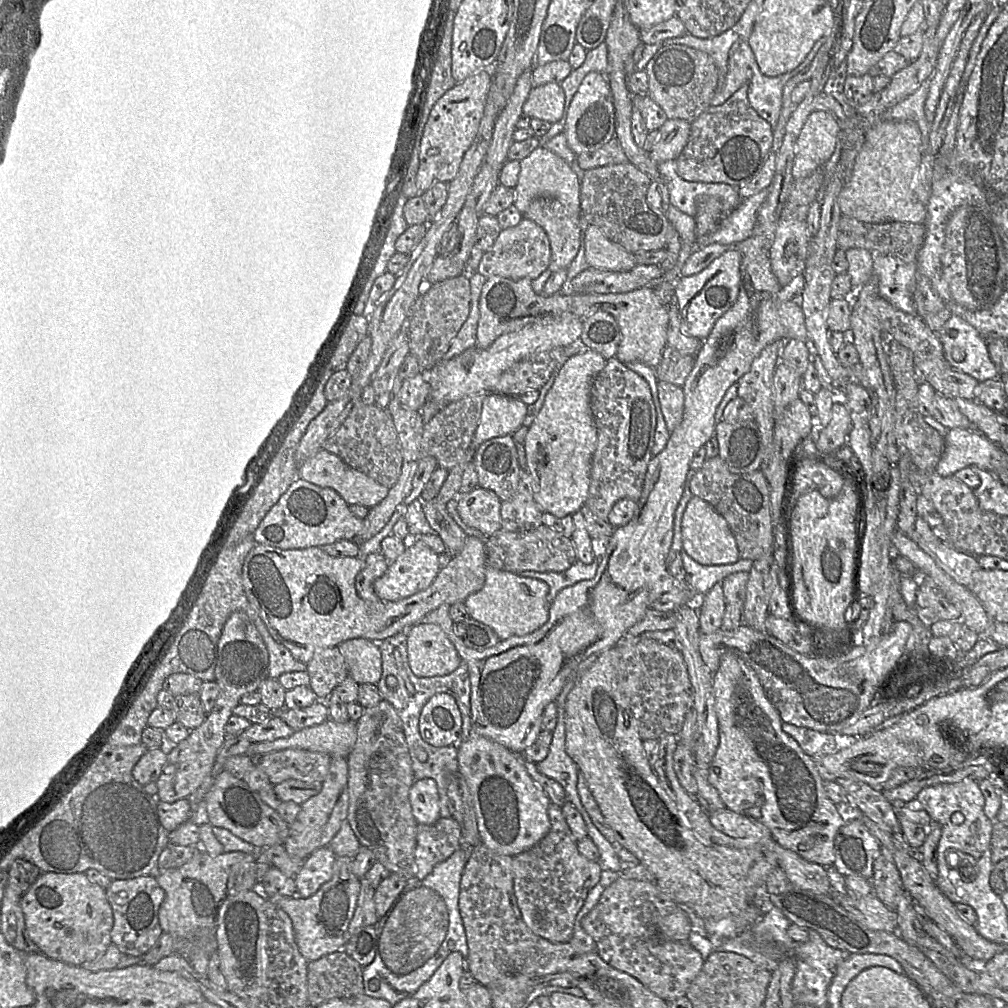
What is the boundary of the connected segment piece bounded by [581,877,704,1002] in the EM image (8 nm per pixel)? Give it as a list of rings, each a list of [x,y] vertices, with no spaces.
[[[619,877],[602,892],[597,904],[582,919],[582,928],[592,936],[599,956],[613,968],[636,978],[656,996],[670,1002],[686,995],[686,992],[701,970],[702,955],[689,941],[673,941],[665,938],[656,925],[656,912],[664,904],[673,902],[662,899],[658,888],[652,881],[625,879]]]

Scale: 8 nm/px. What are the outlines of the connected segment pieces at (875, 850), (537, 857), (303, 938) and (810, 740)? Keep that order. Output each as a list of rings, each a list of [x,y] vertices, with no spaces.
[[[860,819],[848,820],[834,839],[835,860],[831,867],[843,877],[856,875],[870,880],[873,862],[880,852],[878,839]]]
[[[548,806],[550,829],[532,848],[512,860],[514,893],[523,921],[536,935],[555,943],[566,943],[573,936],[576,915],[588,892],[598,883],[601,867],[598,861],[582,856],[577,841],[562,814],[562,807]]]
[[[336,857],[332,878],[308,898],[268,896],[262,884],[257,882],[251,889],[288,914],[293,924],[296,944],[308,962],[344,949],[351,938],[348,927],[355,912],[361,888],[360,879],[352,871],[352,862],[353,859],[349,857]]]
[[[782,722],[782,729],[798,742],[807,755],[815,757],[816,760],[822,755],[834,753],[837,749],[854,744],[858,738],[823,733],[785,722]]]

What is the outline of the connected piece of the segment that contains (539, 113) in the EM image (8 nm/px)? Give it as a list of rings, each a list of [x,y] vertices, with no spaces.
[[[547,83],[533,86],[526,102],[523,113],[531,118],[550,122],[559,121],[564,113],[565,94],[560,84]]]

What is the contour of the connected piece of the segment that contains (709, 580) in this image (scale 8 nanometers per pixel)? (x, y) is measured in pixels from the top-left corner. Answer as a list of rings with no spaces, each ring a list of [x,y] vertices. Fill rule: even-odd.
[[[681,550],[680,556],[685,569],[686,583],[698,594],[705,594],[716,583],[724,580],[730,574],[747,572],[751,570],[754,561],[739,559],[733,564],[702,565],[695,562],[685,551]]]

